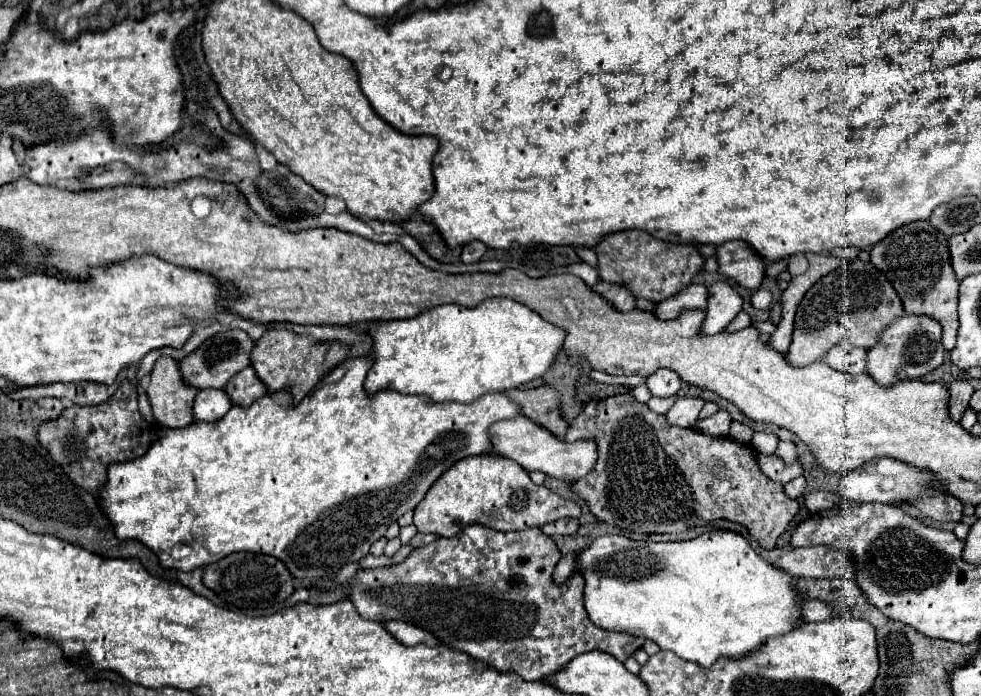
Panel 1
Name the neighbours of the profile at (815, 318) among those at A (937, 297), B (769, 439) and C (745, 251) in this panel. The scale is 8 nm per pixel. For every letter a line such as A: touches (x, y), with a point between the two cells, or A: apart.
A: touches (891, 284)
B: apart
C: apart

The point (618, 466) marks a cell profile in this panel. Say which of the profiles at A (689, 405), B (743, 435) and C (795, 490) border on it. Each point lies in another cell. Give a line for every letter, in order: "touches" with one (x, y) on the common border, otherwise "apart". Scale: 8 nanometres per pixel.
A: touches (677, 425)
B: touches (737, 440)
C: touches (788, 496)

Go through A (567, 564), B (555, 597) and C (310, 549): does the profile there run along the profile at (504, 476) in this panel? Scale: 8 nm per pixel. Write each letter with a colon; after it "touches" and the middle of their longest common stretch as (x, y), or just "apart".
A: apart
B: touches (491, 528)
C: touches (446, 470)

